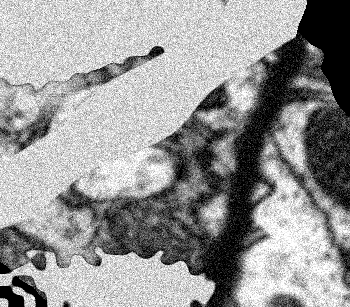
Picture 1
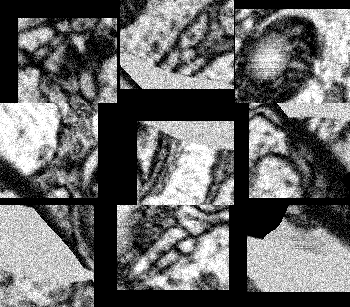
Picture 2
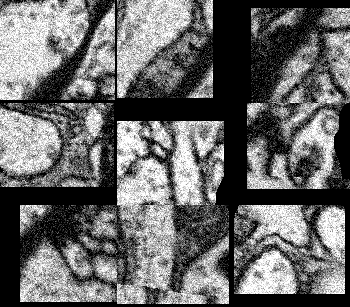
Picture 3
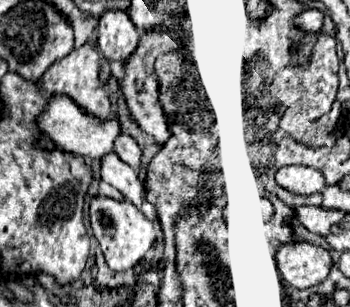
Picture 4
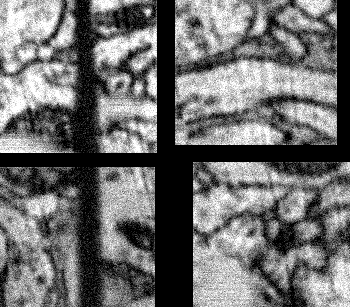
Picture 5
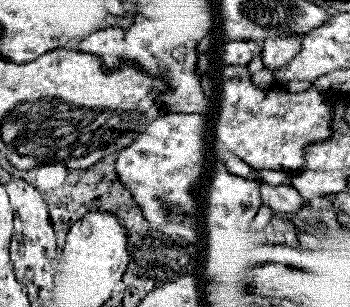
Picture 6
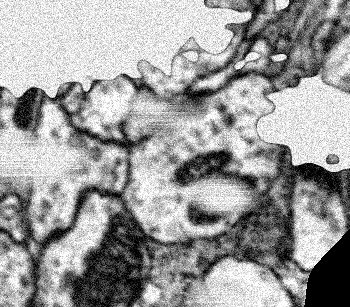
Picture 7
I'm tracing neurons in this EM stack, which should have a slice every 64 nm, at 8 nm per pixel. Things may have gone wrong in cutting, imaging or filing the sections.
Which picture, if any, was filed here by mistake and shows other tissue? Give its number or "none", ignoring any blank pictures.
4

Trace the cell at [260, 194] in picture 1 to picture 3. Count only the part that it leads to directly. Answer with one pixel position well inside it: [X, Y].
[105, 265]

